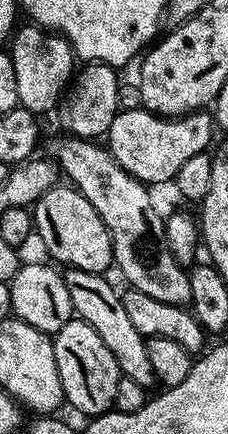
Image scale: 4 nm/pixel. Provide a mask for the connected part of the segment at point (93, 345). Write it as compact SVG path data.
M74 317L62 329L55 332L54 361L58 361L58 377L62 377L62 389L67 406L77 407L87 417L95 417L111 411L114 407L114 393L118 393L120 366L114 361L114 353L106 349L106 341L98 337L86 320Z

